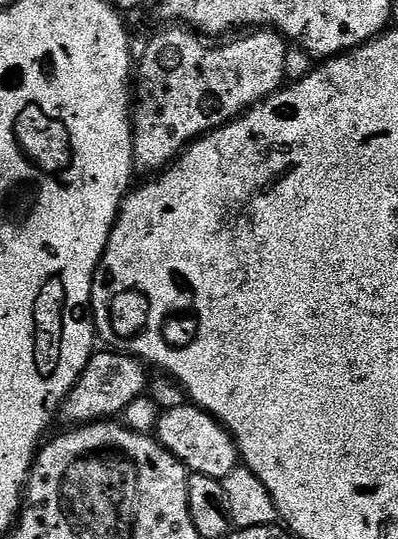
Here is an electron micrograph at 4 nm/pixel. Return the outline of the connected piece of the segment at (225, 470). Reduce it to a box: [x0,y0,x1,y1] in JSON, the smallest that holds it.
[157,402,241,481]

